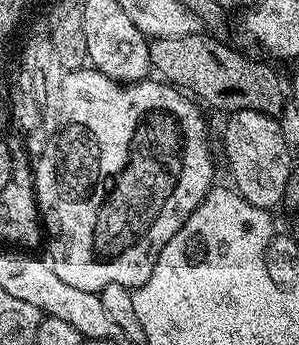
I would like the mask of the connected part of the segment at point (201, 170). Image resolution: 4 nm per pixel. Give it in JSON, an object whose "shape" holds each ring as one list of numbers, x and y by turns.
{"shape":[[83,67,65,72,62,83,62,99,60,100,60,120,55,133,45,144,43,153,34,161,34,180,36,183,36,204,40,207,40,215,46,226,46,233,52,238,48,241,47,260,52,266,54,275,70,287,78,287,82,291,100,294,110,284,121,284,131,291,150,279,154,271,154,263,158,263,158,255,170,239,190,219,192,212,200,206,202,199,213,188,212,181,212,149,208,146,208,129,204,126,204,117,197,102,191,96,185,95,177,86,165,83,163,80,145,79,135,81,132,85,121,85,119,81,102,75,97,69]]}

